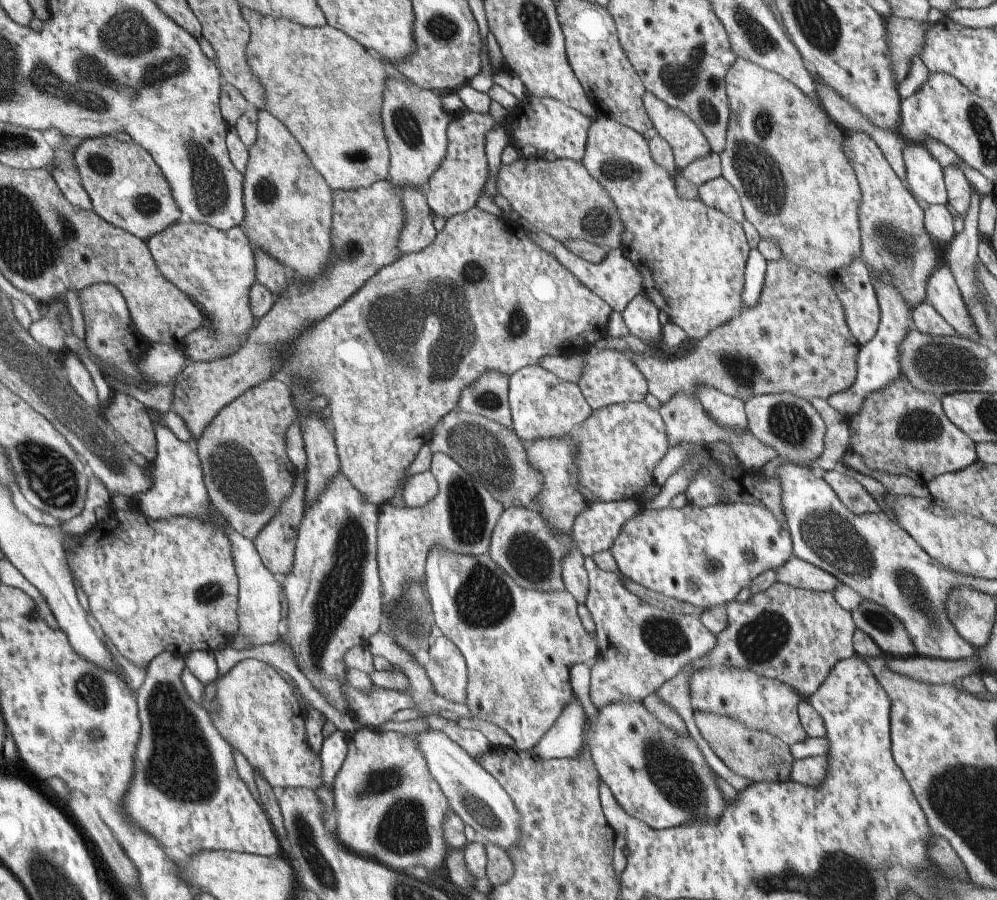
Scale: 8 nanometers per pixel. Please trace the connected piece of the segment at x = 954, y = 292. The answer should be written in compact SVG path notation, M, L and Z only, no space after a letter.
M947 265L936 268L929 274L925 284L925 301L945 319L957 336L981 341Z

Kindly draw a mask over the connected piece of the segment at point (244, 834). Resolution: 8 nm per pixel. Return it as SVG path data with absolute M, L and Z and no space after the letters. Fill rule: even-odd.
M160 652L149 661L143 683L135 691L139 740L133 754L133 780L129 782L125 798L121 798L121 810L125 810L125 816L139 830L155 838L170 853L188 857L199 850L224 850L273 857L280 848L278 837L246 784L239 778L231 748L215 730L209 712L187 696L181 684L183 668L183 657Z

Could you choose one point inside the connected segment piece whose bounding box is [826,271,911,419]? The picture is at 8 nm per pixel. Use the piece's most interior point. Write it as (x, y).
(877, 364)

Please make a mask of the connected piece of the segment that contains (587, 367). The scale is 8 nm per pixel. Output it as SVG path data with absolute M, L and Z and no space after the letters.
M591 345L580 355L581 360L583 360L583 370L581 370L581 376L579 376L576 385L590 409L599 410L599 408L613 406L617 403L641 402L644 400L647 393L645 378L621 352L609 349L599 350Z

